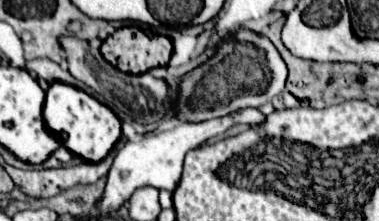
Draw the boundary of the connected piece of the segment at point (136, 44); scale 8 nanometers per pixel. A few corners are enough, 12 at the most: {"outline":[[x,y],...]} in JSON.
{"outline":[[122,27],[102,43],[104,59],[142,75],[168,65],[172,41]]}

